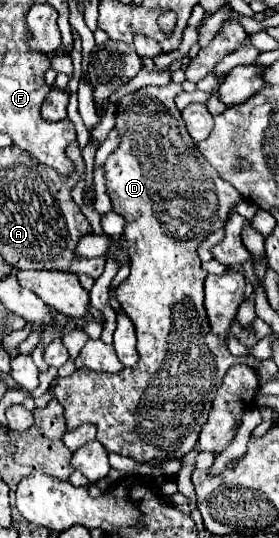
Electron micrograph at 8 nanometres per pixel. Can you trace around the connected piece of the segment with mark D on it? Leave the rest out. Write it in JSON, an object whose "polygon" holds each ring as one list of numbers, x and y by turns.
{"polygon":[[181,84,145,86,123,96,117,106,115,122,115,128,121,134,121,144,105,162,107,194,115,212,125,218,123,238,129,242,131,254,131,274,115,290,115,298,135,324,141,368,123,368,117,374,79,368,71,376,59,378,53,390,55,398,65,406,67,428,93,422,97,424,97,440,109,452,131,456,139,462,151,462,153,458,185,458,199,440,211,400,225,372,233,364,245,364,245,356,231,356,227,344,209,332,209,322,205,320,203,310,203,280,207,272,201,270,201,260,197,256,201,240,223,228,231,208,237,206,243,196,217,174,193,144,185,122,181,120,181,112,175,106,175,96,181,90]]}

